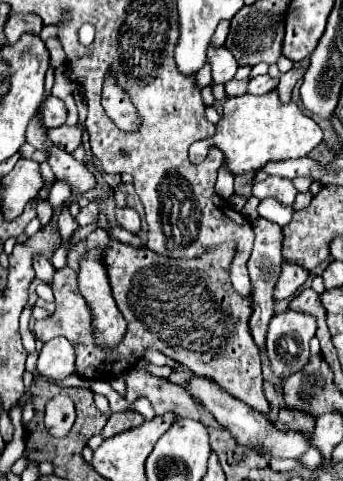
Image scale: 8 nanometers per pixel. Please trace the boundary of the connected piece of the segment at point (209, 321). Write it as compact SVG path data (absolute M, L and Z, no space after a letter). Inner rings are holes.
M67 206L59 215L58 226L63 234L63 244L67 246L67 266L53 276L51 290L55 294L55 312L51 318L35 322L33 332L37 340L45 342L55 336L65 336L77 354L77 374L87 380L111 380L121 376L141 358L145 348L155 348L167 358L187 366L195 376L215 380L223 390L231 392L231 396L249 404L257 412L269 412L269 404L263 396L261 356L249 332L251 298L239 296L231 286L227 272L231 260L225 258L225 244L221 252L213 248L199 258L177 260L155 254L149 248L121 244L119 240L109 238L103 228L93 230L73 244L71 238L79 224ZM95 246L105 246L105 268L111 280L113 298L127 320L123 342L107 352L95 348L95 342L91 340L91 312L87 304L83 304L83 296L77 292L79 260Z

